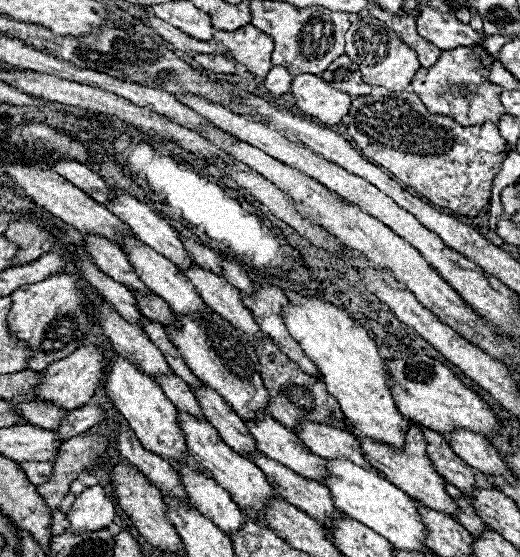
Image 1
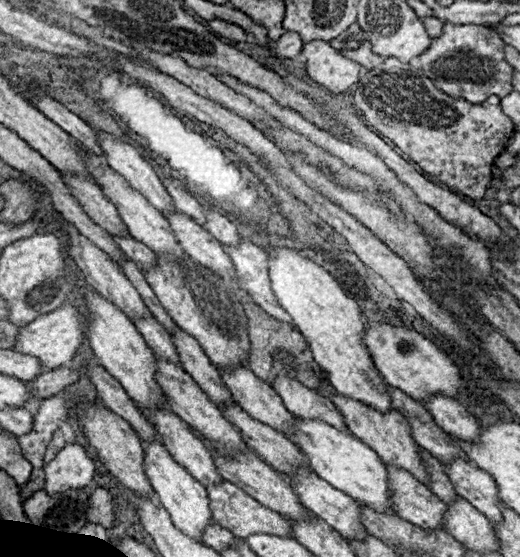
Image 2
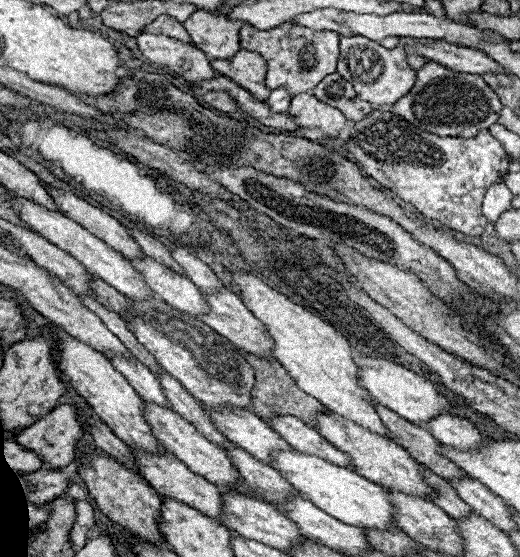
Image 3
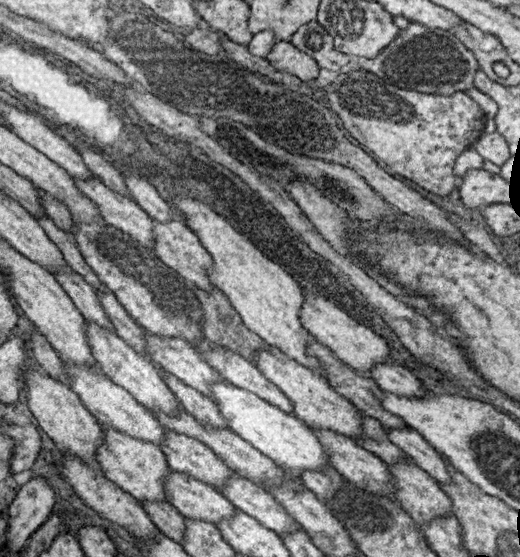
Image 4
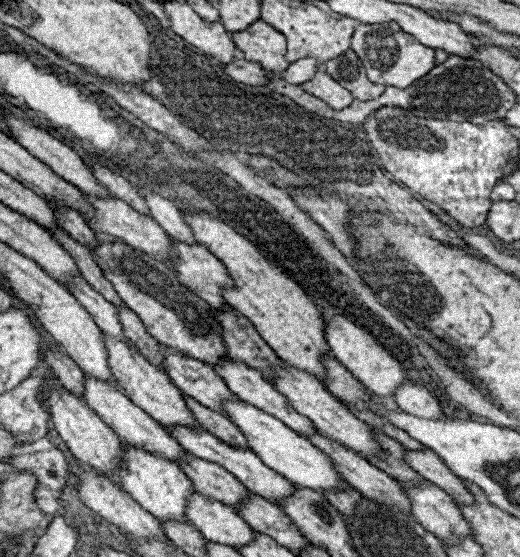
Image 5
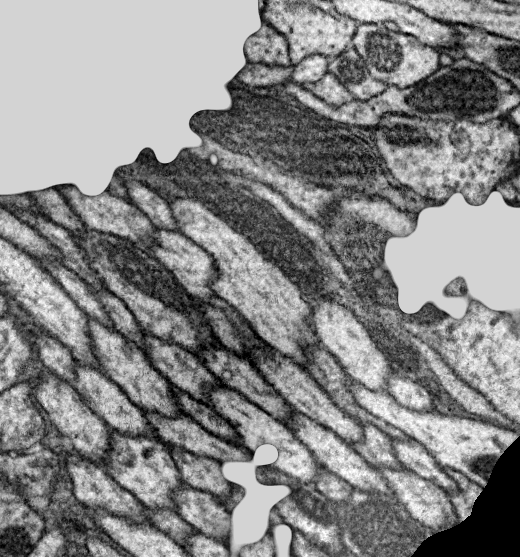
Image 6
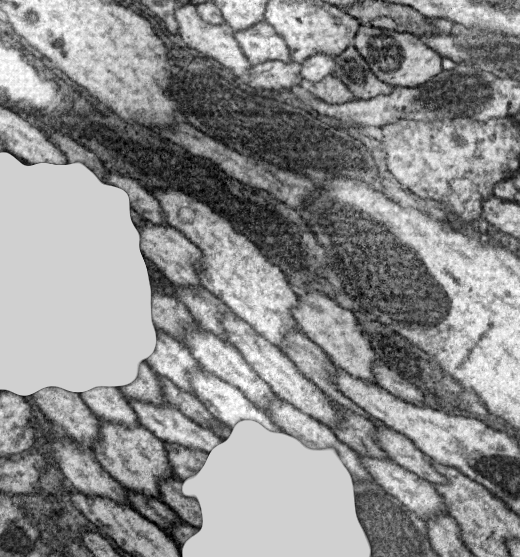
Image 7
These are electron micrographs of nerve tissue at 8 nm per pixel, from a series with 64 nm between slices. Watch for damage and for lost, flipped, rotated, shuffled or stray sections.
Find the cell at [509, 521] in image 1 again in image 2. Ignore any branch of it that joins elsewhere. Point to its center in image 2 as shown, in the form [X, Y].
[475, 486]

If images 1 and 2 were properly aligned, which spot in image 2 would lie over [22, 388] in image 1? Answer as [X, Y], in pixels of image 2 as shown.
[13, 338]

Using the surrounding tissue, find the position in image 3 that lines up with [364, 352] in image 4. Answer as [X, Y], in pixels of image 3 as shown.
[408, 399]

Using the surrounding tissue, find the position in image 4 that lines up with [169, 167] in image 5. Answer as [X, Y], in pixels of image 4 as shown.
[136, 137]

